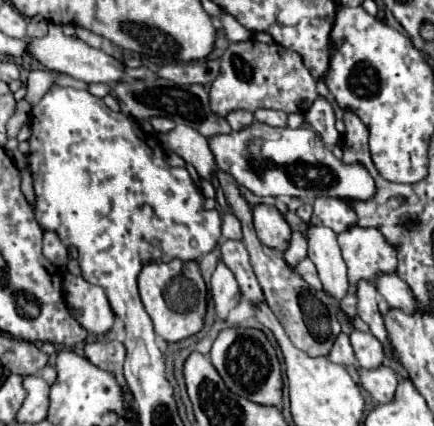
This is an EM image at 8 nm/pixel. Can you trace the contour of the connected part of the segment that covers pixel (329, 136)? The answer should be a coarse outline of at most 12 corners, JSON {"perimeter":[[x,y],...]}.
{"perimeter":[[319,96],[303,112],[305,122],[319,132],[325,146],[339,140],[331,102]]}

